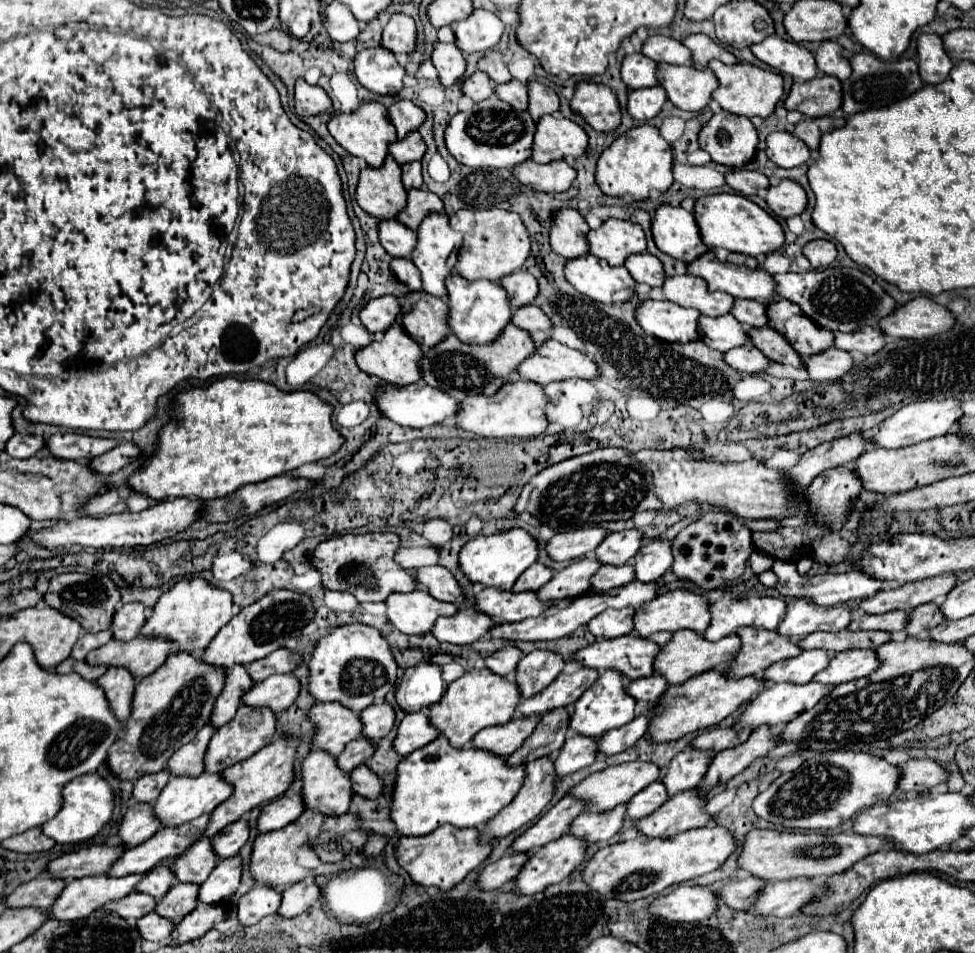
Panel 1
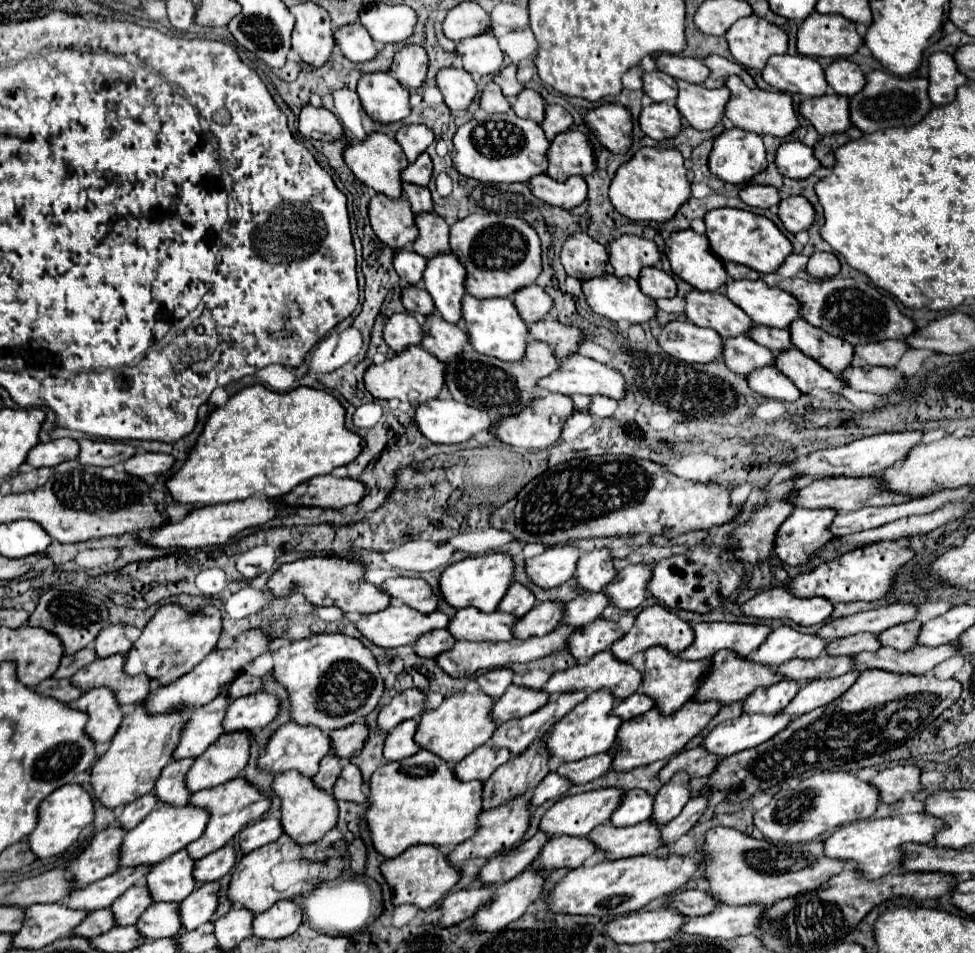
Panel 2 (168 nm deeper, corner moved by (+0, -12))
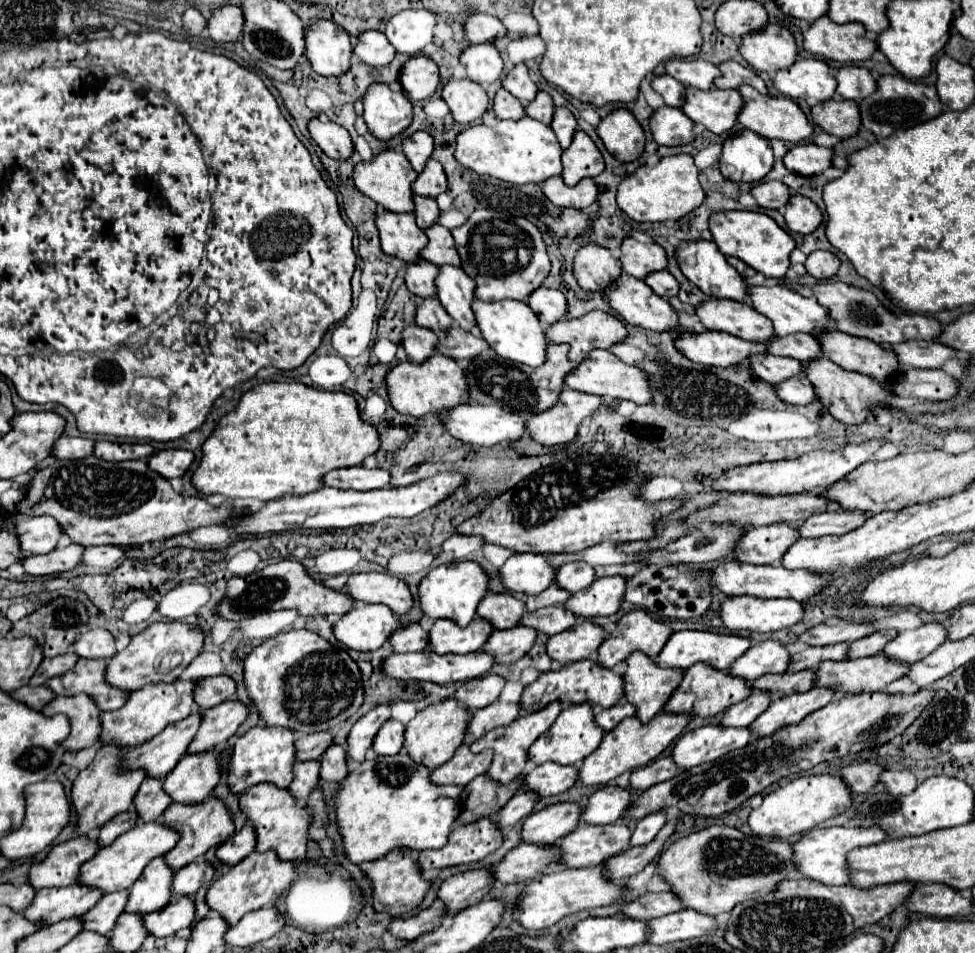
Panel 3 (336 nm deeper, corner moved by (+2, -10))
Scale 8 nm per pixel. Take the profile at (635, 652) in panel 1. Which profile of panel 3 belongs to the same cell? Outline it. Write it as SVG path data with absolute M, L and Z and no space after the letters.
M580 660L576 664L566 664L564 668L560 670L550 670L546 674L540 674L540 678L536 682L532 682L530 686L526 686L526 690L522 692L522 698L520 698L520 704L524 710L540 710L544 708L546 704L554 702L554 700L568 700L568 702L574 702L574 704L580 704L580 702L592 702L592 704L598 704L602 708L610 708L614 704L618 704L620 700L624 698L624 682L622 682L622 674L610 670L610 668L604 668L600 666L596 660Z

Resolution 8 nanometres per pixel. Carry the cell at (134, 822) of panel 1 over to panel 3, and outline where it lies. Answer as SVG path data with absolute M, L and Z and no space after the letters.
M76 836L68 842L62 842L50 850L46 860L30 868L28 882L34 888L72 886L78 882L80 866L88 862L88 858L92 858L98 850L100 844L88 836Z

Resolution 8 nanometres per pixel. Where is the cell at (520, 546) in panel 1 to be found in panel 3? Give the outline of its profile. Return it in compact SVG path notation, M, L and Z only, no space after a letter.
M452 562L430 570L418 588L424 616L432 620L450 618L450 620L456 620L460 626L466 626L476 616L476 606L488 592L488 582L490 582L490 576L476 562Z

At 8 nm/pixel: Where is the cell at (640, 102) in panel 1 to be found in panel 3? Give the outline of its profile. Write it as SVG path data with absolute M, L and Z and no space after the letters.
M662 106L654 110L650 118L652 136L658 144L664 146L678 146L692 142L694 140L692 126L694 122L680 108L672 108L672 106Z

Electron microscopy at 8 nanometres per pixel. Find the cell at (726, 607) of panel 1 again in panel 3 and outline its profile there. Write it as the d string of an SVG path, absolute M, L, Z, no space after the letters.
M680 630L674 632L672 638L666 642L660 656L656 656L656 664L662 668L690 668L696 662L708 662L718 670L728 670L732 662L742 656L750 648L750 638L734 636L734 634L718 634L718 632L704 632L704 630Z

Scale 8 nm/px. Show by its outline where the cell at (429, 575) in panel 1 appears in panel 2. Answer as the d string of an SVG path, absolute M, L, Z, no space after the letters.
M388 578L382 586L382 592L386 592L394 602L400 600L402 604L422 612L422 614L430 614L436 610L436 594L432 592L432 588L422 580L422 578Z

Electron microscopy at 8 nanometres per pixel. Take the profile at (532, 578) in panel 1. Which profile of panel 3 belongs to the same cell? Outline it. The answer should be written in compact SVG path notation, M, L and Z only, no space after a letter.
M488 592L486 598L482 598L482 602L478 606L478 616L492 622L494 628L506 630L506 628L514 628L518 624L524 610L526 610L526 604L518 598L514 598L512 594Z

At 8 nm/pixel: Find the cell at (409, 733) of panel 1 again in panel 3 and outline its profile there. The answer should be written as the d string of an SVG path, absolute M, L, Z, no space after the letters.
M388 720L376 734L372 750L380 756L392 756L398 754L404 746L404 730L406 726L398 720Z

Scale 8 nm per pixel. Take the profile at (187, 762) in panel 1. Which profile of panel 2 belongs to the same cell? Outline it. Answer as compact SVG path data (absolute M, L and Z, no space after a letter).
M184 758L184 760L172 760L170 764L166 764L166 768L162 770L160 778L154 784L154 796L162 802L162 804L170 804L174 808L186 806L190 792L184 784L184 776L186 770L192 766L192 758Z

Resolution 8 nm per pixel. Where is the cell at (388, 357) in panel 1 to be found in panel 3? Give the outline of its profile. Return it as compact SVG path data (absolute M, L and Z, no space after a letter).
M434 354L422 364L414 362L400 362L386 374L386 390L390 396L392 406L410 416L424 416L428 412L440 414L440 410L454 408L462 404L462 396L466 394L466 378L462 368L448 356Z

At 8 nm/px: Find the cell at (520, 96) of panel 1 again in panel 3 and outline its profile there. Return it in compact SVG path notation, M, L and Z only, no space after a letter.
M538 92L536 98L526 104L526 116L540 120L544 124L552 122L552 114L554 114L554 104L552 104L550 94L546 94L546 92Z

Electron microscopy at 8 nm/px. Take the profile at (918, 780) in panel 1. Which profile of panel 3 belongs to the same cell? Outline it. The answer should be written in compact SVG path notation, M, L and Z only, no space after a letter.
M878 762L850 764L850 766L842 768L842 778L852 788L854 794L866 794L876 788L884 770L886 770L886 766L882 766Z

